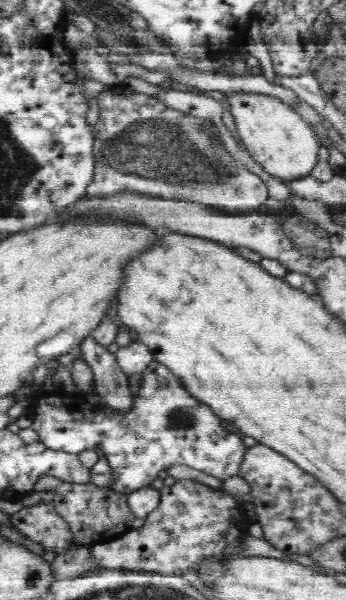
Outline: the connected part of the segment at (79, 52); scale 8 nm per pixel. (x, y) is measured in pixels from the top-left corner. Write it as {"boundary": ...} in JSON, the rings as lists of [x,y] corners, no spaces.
{"boundary":[[[79,48],[74,52],[73,67],[79,78],[95,80],[105,84],[106,87],[121,83],[111,70],[111,63],[107,62],[105,52],[96,48]]]}

